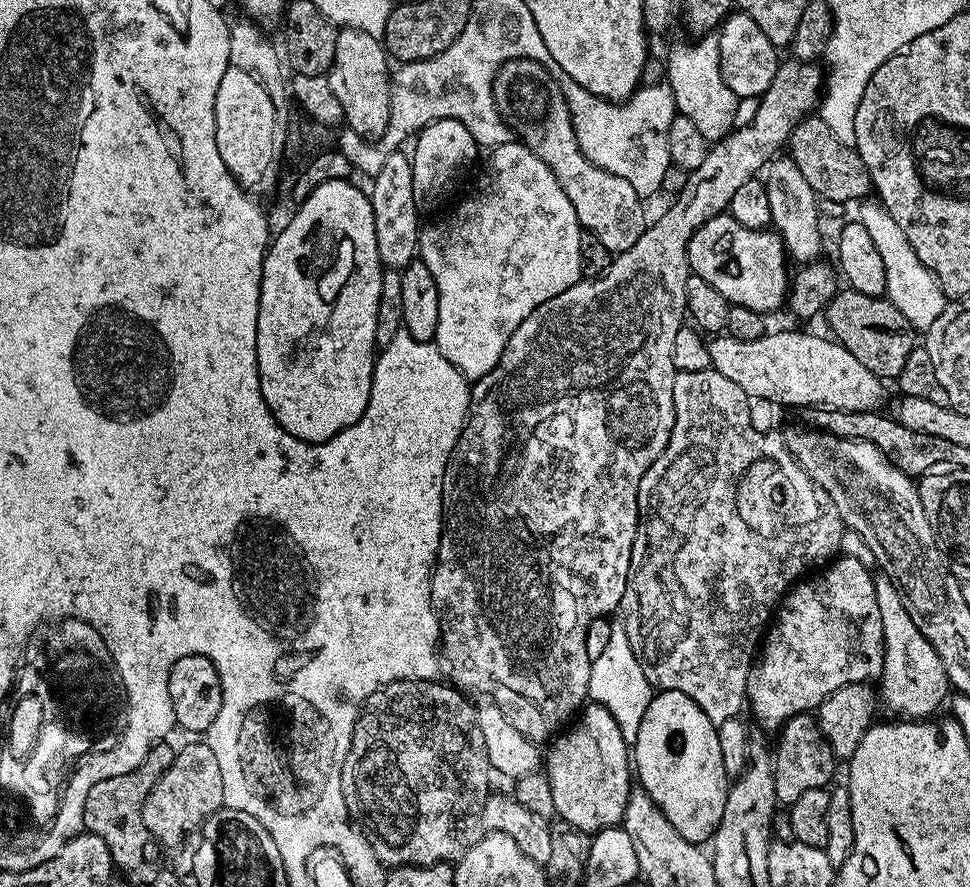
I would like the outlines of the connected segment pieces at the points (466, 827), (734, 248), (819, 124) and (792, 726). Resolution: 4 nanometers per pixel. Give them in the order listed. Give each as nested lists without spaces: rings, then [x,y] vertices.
[[[395,680],[366,697],[360,705],[360,712],[356,715],[356,725],[350,738],[350,750],[346,754],[346,762],[342,762],[342,798],[346,802],[348,818],[360,829],[370,850],[374,850],[380,863],[389,869],[458,861],[466,854],[466,850],[470,850],[470,846],[477,844],[486,834],[482,822],[482,810],[486,806],[486,798],[490,795],[488,776],[491,777],[493,771],[486,754],[486,742],[482,738],[482,726],[478,726],[476,717],[478,708],[468,701],[471,699],[459,688],[448,682],[440,683],[436,680]]]
[[[727,214],[710,218],[710,222],[699,228],[688,243],[688,266],[698,278],[706,278],[706,282],[710,282],[710,286],[714,286],[718,294],[728,299],[729,305],[741,304],[761,314],[769,314],[768,312],[774,311],[779,304],[785,303],[790,287],[790,270],[788,272],[787,263],[789,264],[789,261],[786,259],[784,241],[781,240],[779,232],[747,228]]]
[[[809,114],[804,117],[804,120],[798,124],[791,132],[791,138],[787,142],[789,159],[795,162],[798,170],[801,171],[810,188],[814,190],[819,199],[823,201],[836,201],[839,204],[850,204],[850,201],[855,202],[865,199],[868,192],[871,193],[872,179],[869,177],[869,172],[866,170],[865,163],[855,150],[855,147],[844,145],[837,140],[823,119],[818,114]]]
[[[800,712],[792,716],[784,725],[781,723],[780,737],[774,744],[774,768],[778,773],[778,800],[781,805],[790,806],[802,798],[806,790],[828,788],[833,783],[832,775],[836,772],[838,761],[830,750],[822,734],[815,715]]]

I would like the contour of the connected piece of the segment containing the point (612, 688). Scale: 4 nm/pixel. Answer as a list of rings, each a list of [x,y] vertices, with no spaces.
[[[613,623],[610,642],[603,648],[602,654],[598,654],[598,658],[592,661],[588,700],[610,710],[614,722],[618,722],[618,730],[622,730],[622,738],[632,746],[636,743],[638,726],[642,726],[646,706],[650,706],[653,695],[652,683],[646,678],[642,666],[638,666],[638,658],[634,658],[634,650],[630,650],[630,638],[626,638],[623,623]]]

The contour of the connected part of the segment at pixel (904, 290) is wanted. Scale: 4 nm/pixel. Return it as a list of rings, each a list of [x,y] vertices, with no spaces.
[[[864,202],[859,205],[860,213],[858,219],[861,224],[866,226],[867,232],[870,233],[870,239],[873,240],[874,246],[878,246],[878,254],[882,254],[882,266],[886,270],[886,286],[888,287],[886,296],[892,301],[902,314],[917,330],[927,330],[946,310],[946,297],[940,284],[936,281],[936,275],[929,270],[919,258],[914,254],[906,234],[902,234],[902,226],[890,218],[890,214],[878,202],[868,204]]]

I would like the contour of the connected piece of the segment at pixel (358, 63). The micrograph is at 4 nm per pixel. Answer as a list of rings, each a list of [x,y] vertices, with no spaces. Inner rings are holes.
[[[341,27],[336,33],[334,62],[327,70],[330,90],[342,105],[343,123],[347,131],[375,141],[383,136],[392,113],[392,81],[389,57],[379,39],[364,34],[362,30]]]

